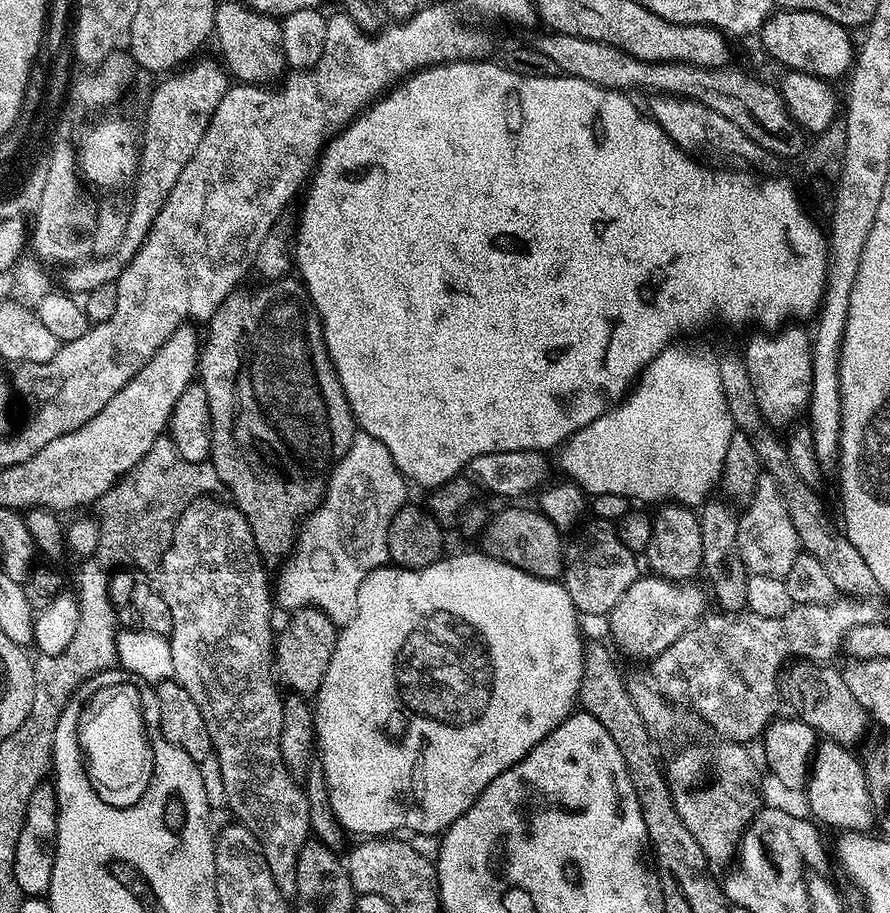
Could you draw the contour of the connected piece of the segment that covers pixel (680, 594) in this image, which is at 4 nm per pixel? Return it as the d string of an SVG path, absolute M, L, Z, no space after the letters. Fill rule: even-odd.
M655 574L641 575L626 590L606 615L611 643L636 660L650 662L666 646L674 646L682 634L696 627L705 615L709 597L696 582L680 583ZM705 594L705 597L704 597ZM704 612L704 613L703 613ZM616 644L617 645L616 645Z

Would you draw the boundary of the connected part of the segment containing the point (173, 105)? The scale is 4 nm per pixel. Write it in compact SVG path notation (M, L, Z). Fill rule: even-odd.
M219 59L194 63L165 75L161 79L165 80L153 90L148 100L148 109L144 112L144 142L142 140L139 145L139 165L131 187L132 208L128 212L122 242L118 242L116 249L106 256L87 258L65 267L62 286L65 293L87 294L90 290L98 290L98 286L116 283L124 267L134 254L138 254L142 242L146 242L150 226L154 226L154 218L162 214L162 206L166 206L166 198L170 190L174 190L178 174L182 174L182 170L186 170L186 162L194 158L194 150L198 150L198 142L202 142L202 134L206 134L206 126L214 110L218 110L218 102L230 87L229 73Z

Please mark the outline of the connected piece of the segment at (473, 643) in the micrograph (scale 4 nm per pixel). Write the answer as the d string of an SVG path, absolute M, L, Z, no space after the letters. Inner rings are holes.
M476 550L476 552L460 552L457 556L449 556L448 554L424 568L408 569L385 566L374 569L365 578L358 590L356 609L350 618L350 622L339 629L334 654L330 654L330 664L326 666L326 672L320 682L320 689L316 691L314 697L314 719L316 721L314 744L318 749L318 760L320 756L320 764L324 767L324 784L328 787L327 807L334 813L345 833L357 832L357 837L360 838L384 838L389 834L399 833L396 832L399 828L405 828L408 832L436 832L435 834L440 834L443 833L444 829L452 825L463 812L470 810L472 803L484 793L486 786L490 786L490 782L494 782L494 778L498 778L498 774L502 774L510 766L517 764L531 748L538 746L538 742L542 742L542 738L550 735L567 716L571 716L577 707L586 644L585 641L580 641L580 624L576 620L580 621L578 613L563 583L531 576L523 568L515 568L506 562L496 560L492 556L485 556L483 551L480 550Z

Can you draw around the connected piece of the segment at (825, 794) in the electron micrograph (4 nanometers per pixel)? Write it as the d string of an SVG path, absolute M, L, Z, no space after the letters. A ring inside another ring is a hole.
M827 738L817 743L806 781L808 808L817 821L822 820L839 830L867 833L871 829L868 827L874 824L870 790L864 777L861 757L852 752L855 751L851 747L836 744Z

